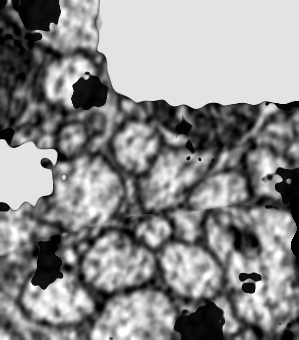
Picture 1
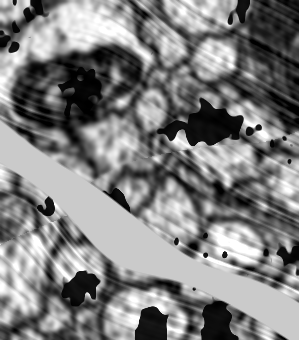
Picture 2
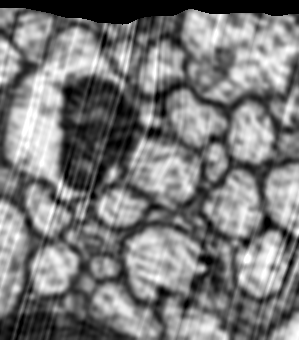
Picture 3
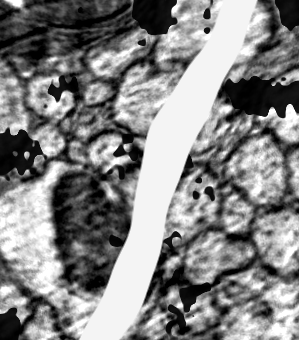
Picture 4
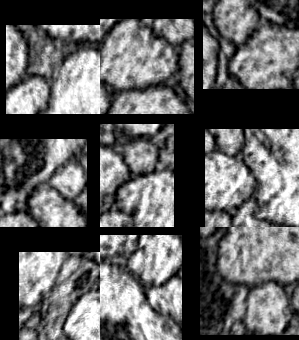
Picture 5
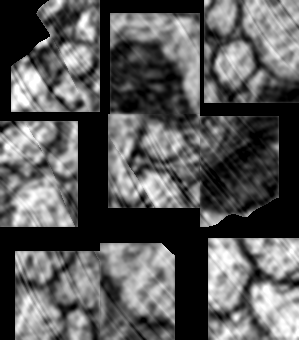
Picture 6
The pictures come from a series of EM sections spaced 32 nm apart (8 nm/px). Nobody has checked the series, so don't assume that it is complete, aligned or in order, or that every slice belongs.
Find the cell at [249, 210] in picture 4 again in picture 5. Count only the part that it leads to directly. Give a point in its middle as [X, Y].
[178, 27]

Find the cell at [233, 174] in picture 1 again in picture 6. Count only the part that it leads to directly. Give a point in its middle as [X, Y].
[86, 283]

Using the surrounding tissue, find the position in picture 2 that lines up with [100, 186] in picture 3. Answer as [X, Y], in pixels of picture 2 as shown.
[134, 91]

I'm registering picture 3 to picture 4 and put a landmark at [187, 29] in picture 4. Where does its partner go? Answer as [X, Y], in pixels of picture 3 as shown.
[196, 334]

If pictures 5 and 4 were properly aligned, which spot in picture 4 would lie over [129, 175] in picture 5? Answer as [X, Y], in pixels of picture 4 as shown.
[116, 78]

